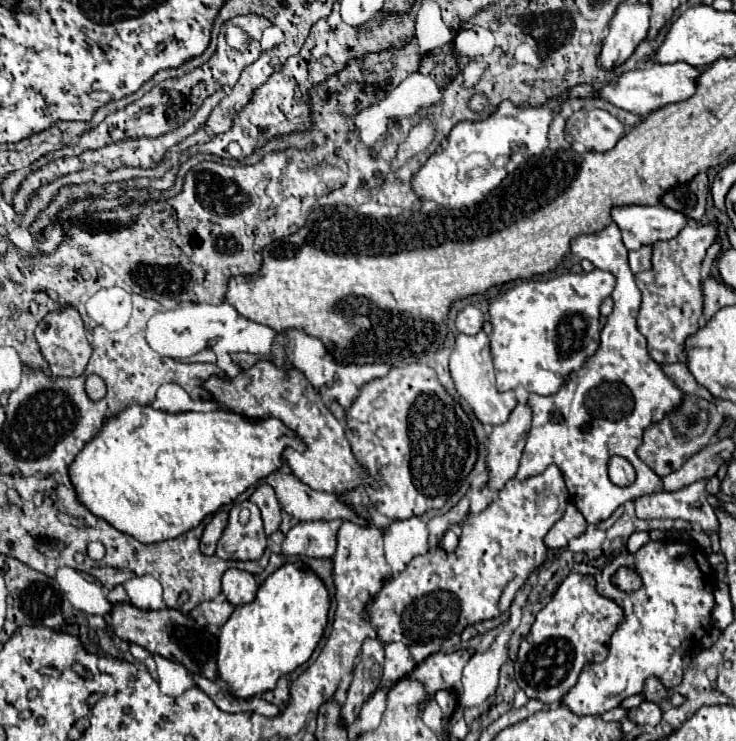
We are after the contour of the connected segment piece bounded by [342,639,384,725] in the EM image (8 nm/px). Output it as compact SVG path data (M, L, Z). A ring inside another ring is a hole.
M366 639L362 645L360 661L354 667L354 679L348 689L348 699L342 705L342 721L346 725L360 715L362 705L380 687L382 667L384 667L384 643L380 643L378 639Z

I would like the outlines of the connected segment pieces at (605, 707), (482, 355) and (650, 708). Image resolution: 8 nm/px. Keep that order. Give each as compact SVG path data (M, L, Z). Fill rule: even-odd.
M650 541L634 555L624 551L616 557L596 575L596 591L602 597L614 599L622 607L624 619L612 635L608 657L598 665L590 663L582 669L578 683L562 697L562 705L574 715L600 715L618 707L622 699L638 695L650 675L660 677L668 689L680 685L686 643L698 645L712 629L710 613L714 609L714 587L716 579L706 555L688 543ZM620 567L634 569L642 577L642 587L638 591L626 593L612 583Z
M484 331L476 335L456 335L456 343L450 355L450 377L454 381L454 387L458 395L472 407L474 415L478 417L480 423L484 425L502 425L514 407L518 405L514 391L500 393L496 389L494 381L494 367L492 367L492 357L488 349L488 335Z
M642 701L638 707L630 709L628 711L628 717L636 723L636 725L658 725L660 719L662 719L662 711L656 703L650 703L650 701Z

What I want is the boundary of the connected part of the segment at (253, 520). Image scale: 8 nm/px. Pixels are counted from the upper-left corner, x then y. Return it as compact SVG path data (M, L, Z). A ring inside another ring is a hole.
M242 501L234 505L228 513L228 525L222 531L222 537L216 547L216 555L224 561L228 559L248 561L248 559L260 559L264 549L266 549L266 535L262 529L260 509L250 501ZM244 507L250 509L250 521L246 525L238 521L238 513Z

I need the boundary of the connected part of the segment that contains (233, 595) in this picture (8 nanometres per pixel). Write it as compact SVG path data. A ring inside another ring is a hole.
M228 569L222 577L222 593L232 605L246 605L256 599L258 585L254 577L240 569Z

